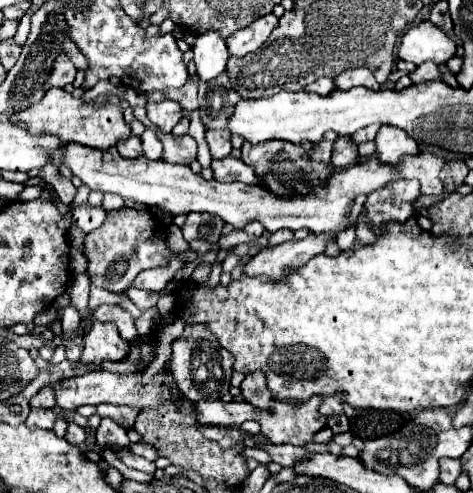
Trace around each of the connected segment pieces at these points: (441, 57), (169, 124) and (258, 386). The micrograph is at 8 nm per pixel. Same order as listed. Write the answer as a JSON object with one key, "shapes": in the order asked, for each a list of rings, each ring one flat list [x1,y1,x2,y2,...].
{"shapes":[[[420,22,402,36,398,56,406,62,414,62,416,66,428,60,446,64,452,56,456,56,456,42,432,22]],[[164,100,160,104,148,106,148,118,158,130,162,130,164,134,170,134,172,128,180,122,182,114,180,114,180,106,176,102]],[[262,372,246,374,240,390,242,390,242,396,246,398,246,402,250,402,252,406,268,408,272,394,270,394,270,390,266,386,266,376]]]}

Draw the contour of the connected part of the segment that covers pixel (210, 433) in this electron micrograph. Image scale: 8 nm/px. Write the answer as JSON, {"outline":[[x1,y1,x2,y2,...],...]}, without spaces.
{"outline":[[210,426,204,430,206,438,214,438,216,442,220,442,222,446,234,446,234,444,242,444,242,430,228,430,224,426]]}

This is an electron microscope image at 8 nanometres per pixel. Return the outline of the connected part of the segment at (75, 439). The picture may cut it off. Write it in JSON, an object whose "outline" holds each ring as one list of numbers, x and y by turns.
{"outline":[[70,422,64,438,66,438,72,446,82,446,82,444,84,444,84,440,86,440,86,432,84,432,84,428,82,428,82,426,78,426,78,424]]}

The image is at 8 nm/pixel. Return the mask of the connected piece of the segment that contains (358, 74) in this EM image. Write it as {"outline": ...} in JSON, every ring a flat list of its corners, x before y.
{"outline":[[368,68,344,70,342,74,338,74,334,78,334,82,336,82,336,88,340,88,340,90,350,90,354,86,366,86,370,90,380,90,380,84,374,80,372,70,368,70]]}

